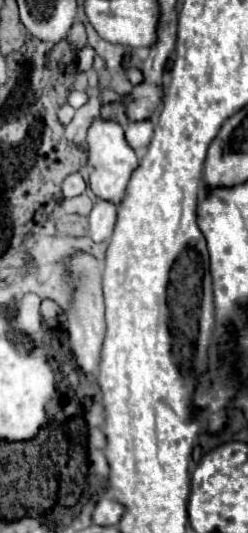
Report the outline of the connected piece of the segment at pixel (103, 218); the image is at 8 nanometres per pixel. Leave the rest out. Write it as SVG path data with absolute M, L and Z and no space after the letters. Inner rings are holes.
M98 201L88 217L90 221L90 239L94 243L102 243L108 241L112 231L114 231L114 223L116 223L116 213L118 209L112 203L106 201Z

